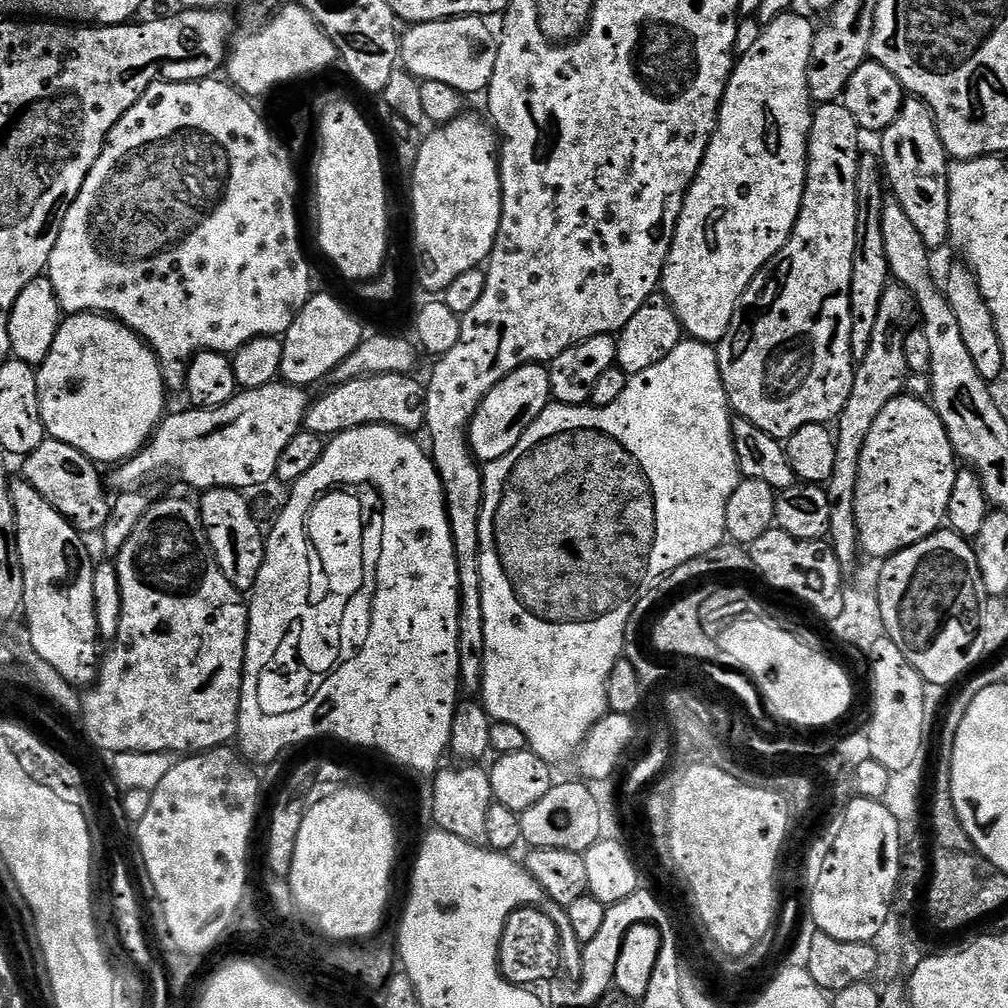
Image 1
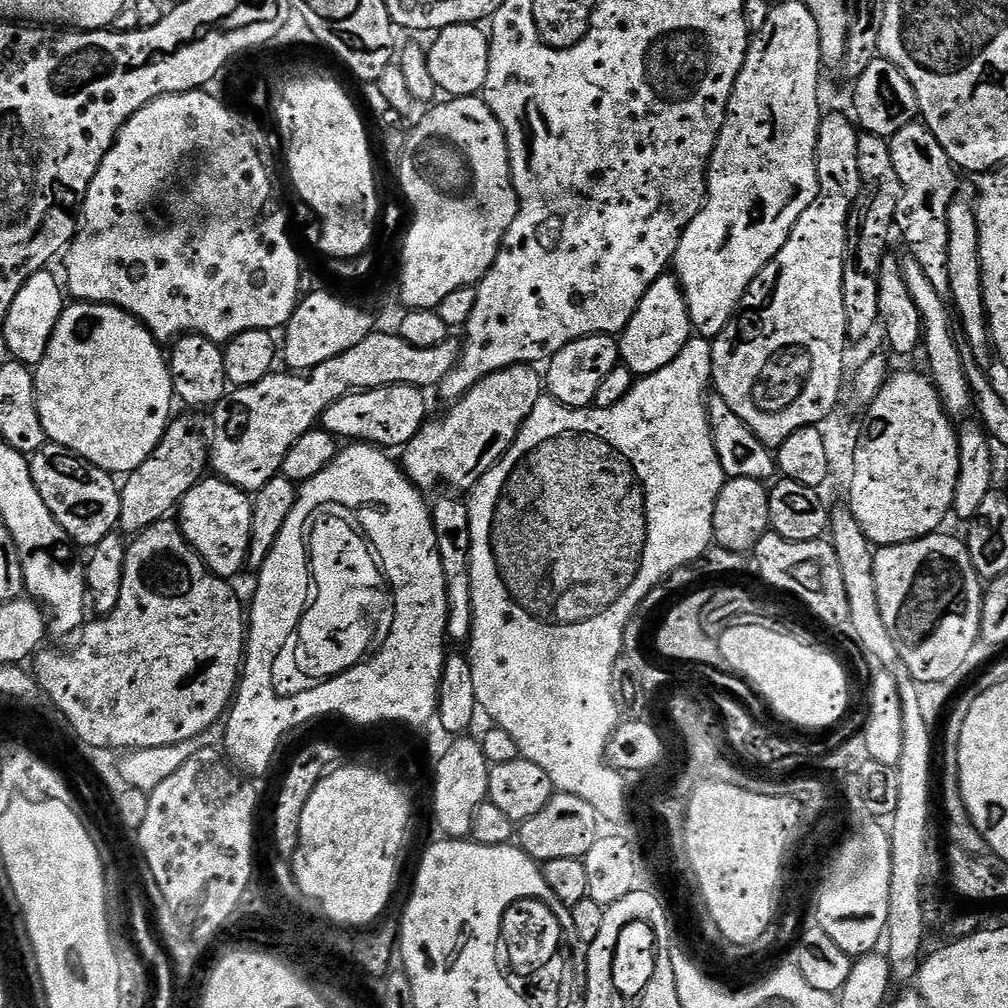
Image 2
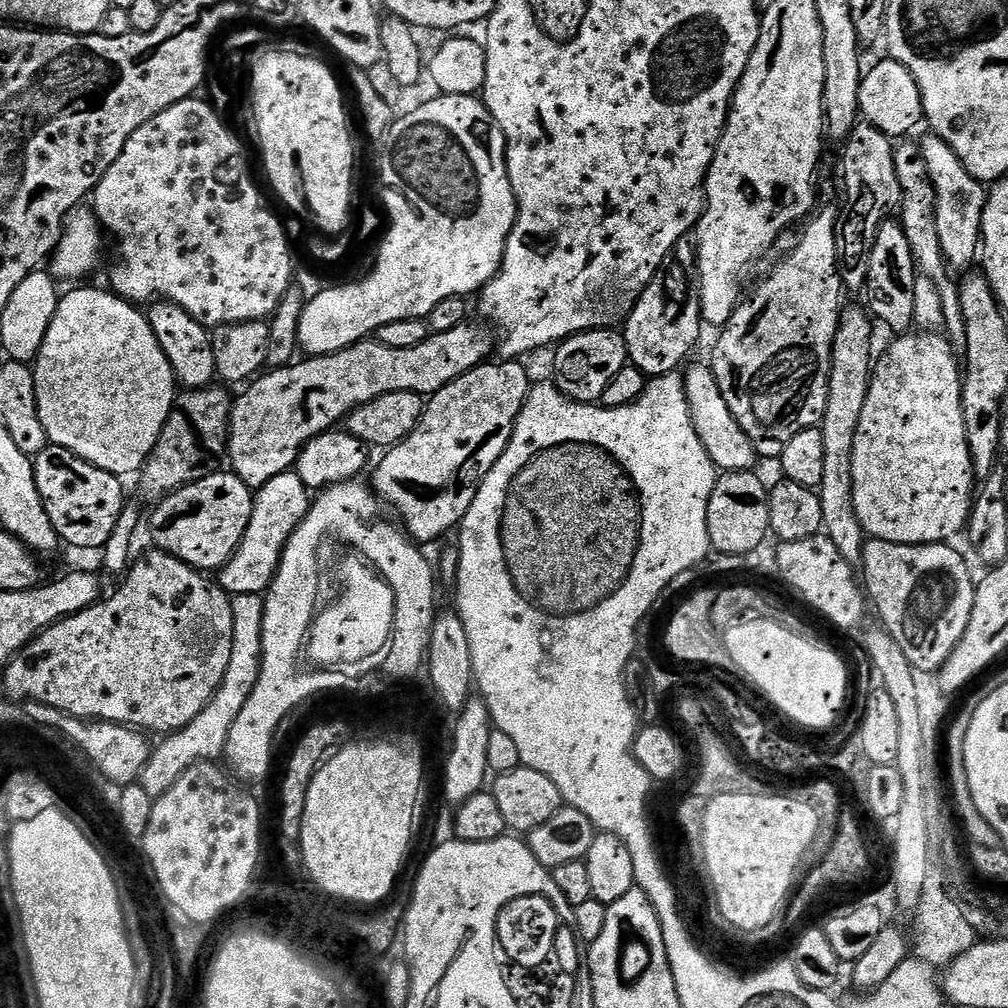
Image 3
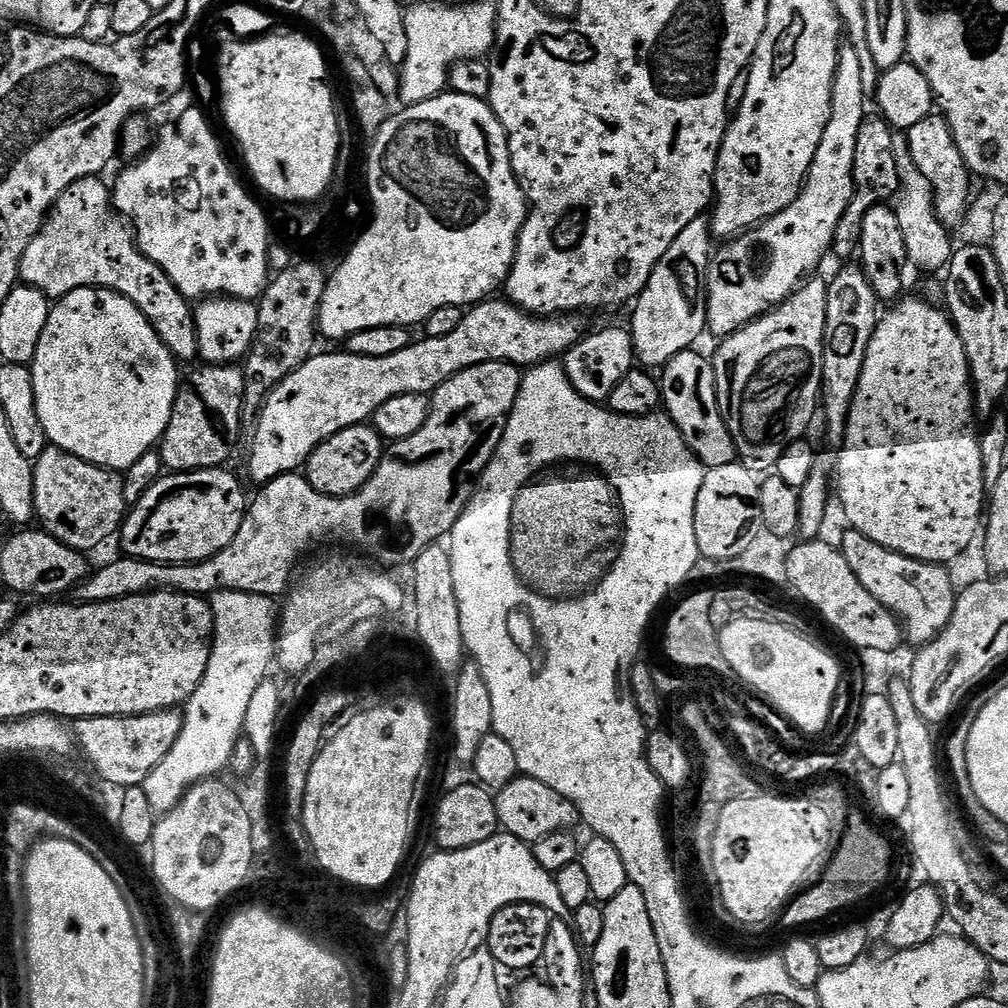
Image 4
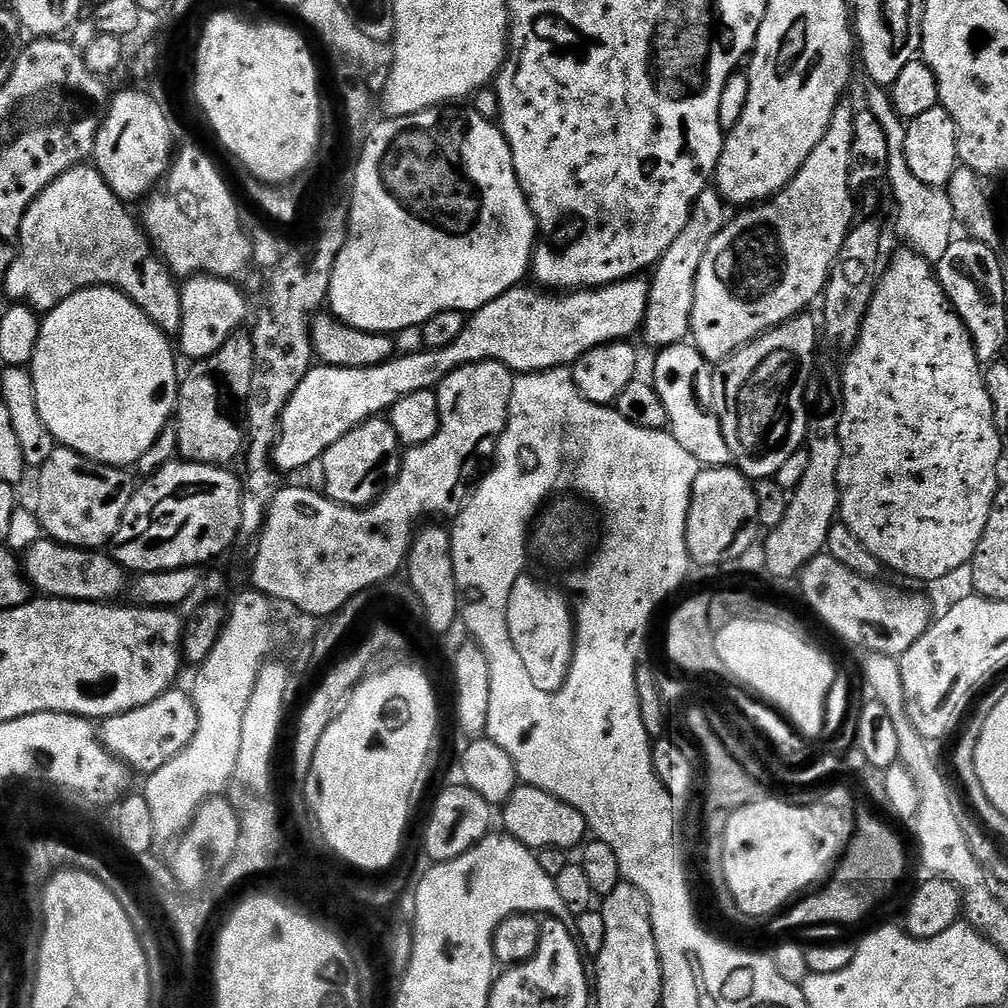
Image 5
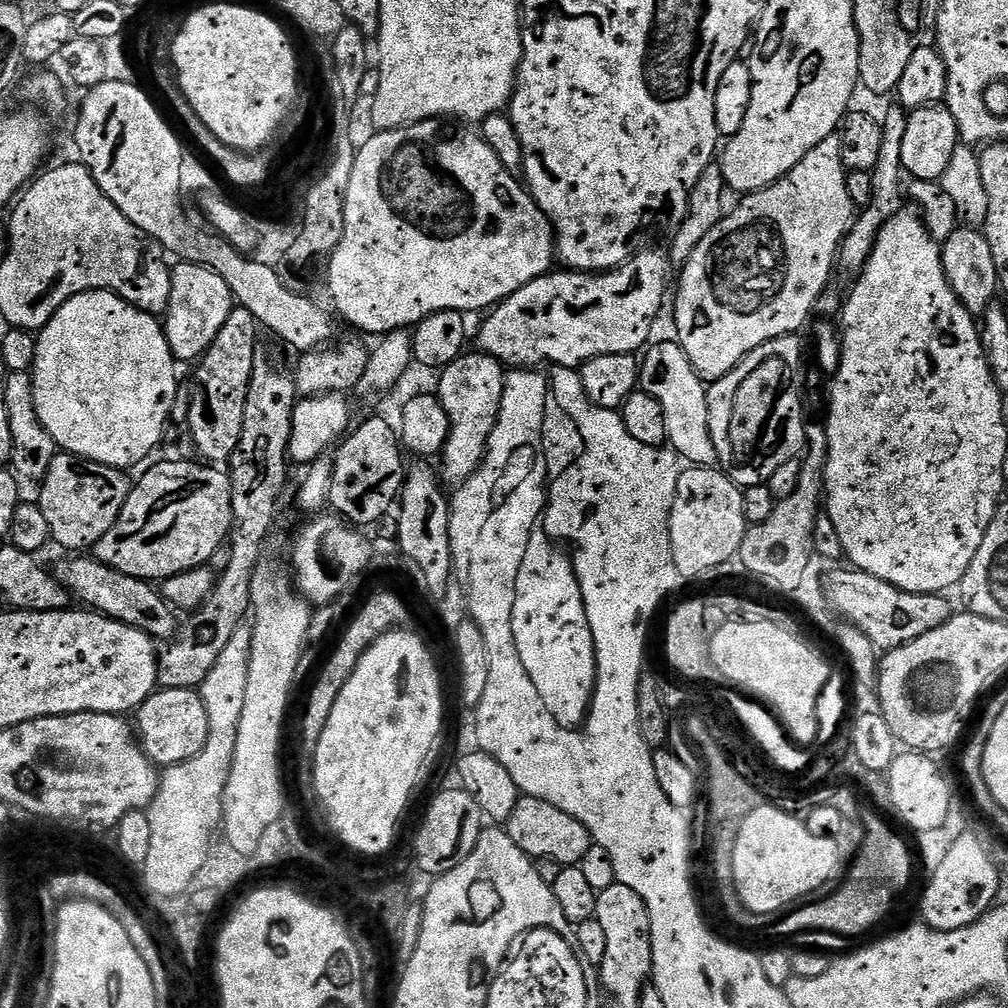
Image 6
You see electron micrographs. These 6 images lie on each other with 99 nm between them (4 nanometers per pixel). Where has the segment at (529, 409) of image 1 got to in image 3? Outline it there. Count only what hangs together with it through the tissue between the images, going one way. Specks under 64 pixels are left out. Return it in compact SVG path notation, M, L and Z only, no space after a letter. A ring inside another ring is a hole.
M516 360L492 363L479 364L474 370L462 374L454 382L442 386L442 390L427 397L418 426L405 440L381 455L384 457L381 458L372 480L370 479L377 497L400 515L399 523L403 531L417 545L425 546L431 540L446 535L451 528L453 531L464 521L464 515L470 510L480 483L486 478L494 462L502 458L510 442L516 419L530 391L530 379L528 380L527 370L520 365L523 363Z

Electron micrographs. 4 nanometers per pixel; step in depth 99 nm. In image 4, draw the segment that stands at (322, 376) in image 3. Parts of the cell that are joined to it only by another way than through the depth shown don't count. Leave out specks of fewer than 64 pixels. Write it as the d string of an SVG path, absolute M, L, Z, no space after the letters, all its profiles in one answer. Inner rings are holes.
M489 298L469 307L458 330L452 331L451 334L442 338L417 339L406 350L398 350L398 354L386 354L386 358L366 358L350 354L346 350L309 356L305 364L298 366L294 374L287 376L265 398L263 408L259 409L256 433L252 436L252 453L248 456L248 472L256 486L263 486L269 480L285 476L288 472L299 473L307 465L310 454L318 445L334 434L354 427L355 424L371 421L378 406L382 406L382 402L390 402L390 398L398 398L398 394L431 394L454 374L491 360L504 360L517 366L542 364L553 358L563 357L564 353L571 350L582 338L579 315L561 314L547 318L534 316L523 308L517 308L507 299L496 299Z

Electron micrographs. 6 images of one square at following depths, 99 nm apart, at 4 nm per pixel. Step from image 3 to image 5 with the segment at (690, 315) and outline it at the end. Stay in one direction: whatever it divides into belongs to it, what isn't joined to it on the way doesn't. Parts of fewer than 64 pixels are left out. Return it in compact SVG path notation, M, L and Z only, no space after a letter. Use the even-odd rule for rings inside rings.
M715 187L705 188L704 193L694 202L690 218L686 226L682 226L682 234L678 234L678 238L670 242L666 254L662 254L660 261L654 265L648 286L648 305L642 329L642 336L653 344L653 349L669 348L675 344L683 344L689 339L692 331L690 314L694 310L694 290L698 270L702 266L702 258L706 258L706 250L710 250L710 242L714 242L714 238L722 234L729 219L728 201Z

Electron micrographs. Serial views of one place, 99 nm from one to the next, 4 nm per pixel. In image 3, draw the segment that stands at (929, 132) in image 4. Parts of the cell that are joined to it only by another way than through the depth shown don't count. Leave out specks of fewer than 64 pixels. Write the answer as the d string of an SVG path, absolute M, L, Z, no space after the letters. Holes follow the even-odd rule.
M928 134L925 140L919 141L919 145L928 163L928 173L936 184L936 225L944 260L953 273L963 273L975 265L972 264L975 260L977 263L982 248L984 208L980 205L980 196L986 191L985 185L974 179L966 166L962 166L962 158L954 154L954 150L942 137Z

